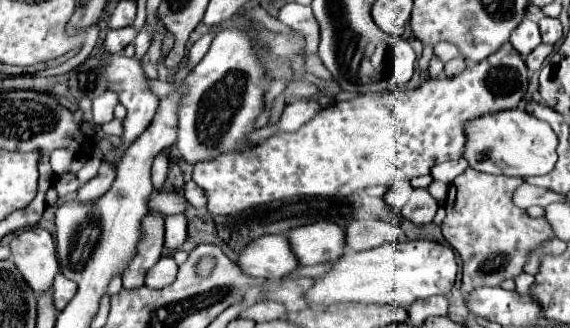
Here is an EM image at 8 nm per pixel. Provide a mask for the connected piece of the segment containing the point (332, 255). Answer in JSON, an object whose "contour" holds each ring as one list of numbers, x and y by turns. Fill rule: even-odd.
{"contour":[[317,222,287,234,297,260,303,266,335,262,345,252,345,228,333,222]]}

